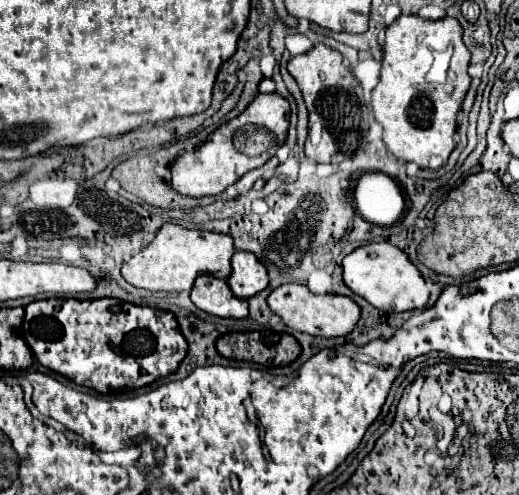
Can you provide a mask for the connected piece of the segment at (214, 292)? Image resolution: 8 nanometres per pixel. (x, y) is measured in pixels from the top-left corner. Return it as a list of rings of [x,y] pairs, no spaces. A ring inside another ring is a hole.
[[[213,275],[197,277],[191,291],[191,301],[197,305],[197,309],[223,319],[245,319],[249,315],[249,303],[233,297],[227,281]]]

